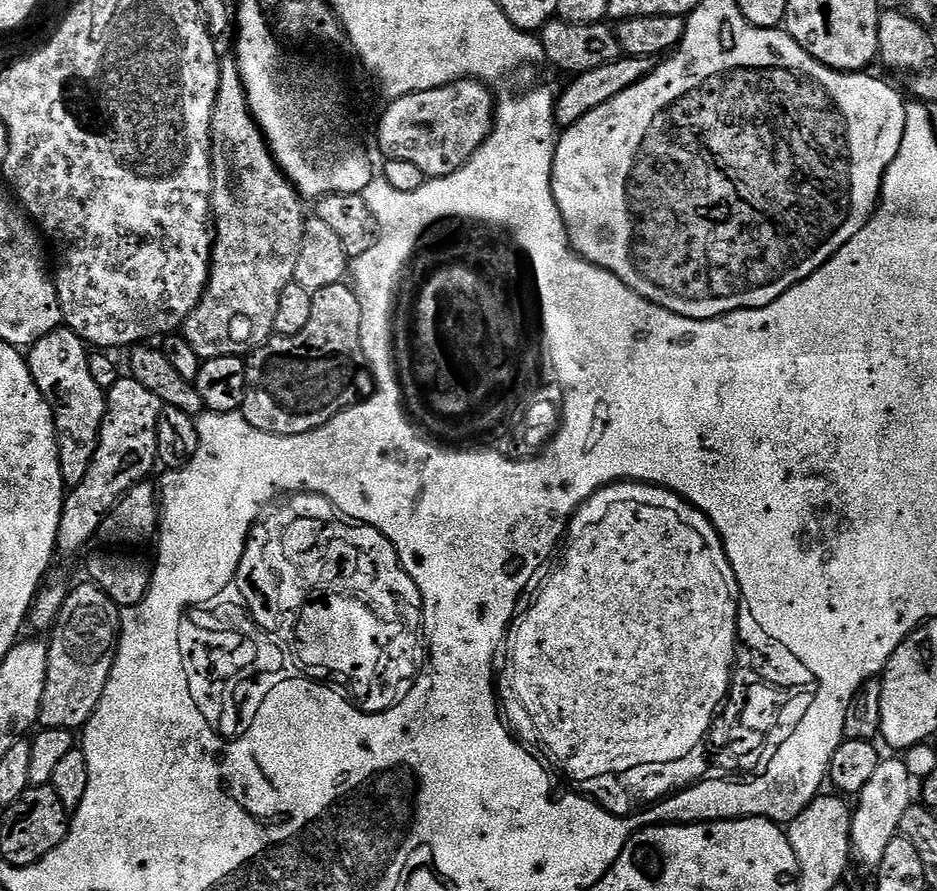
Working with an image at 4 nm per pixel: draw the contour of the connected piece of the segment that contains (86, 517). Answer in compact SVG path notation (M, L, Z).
M121 378L113 388L107 389L108 409L104 425L100 427L100 441L86 478L65 495L62 518L58 526L56 551L62 557L76 556L99 533L102 522L129 487L147 481L152 467L157 467L156 431L160 399L137 380Z

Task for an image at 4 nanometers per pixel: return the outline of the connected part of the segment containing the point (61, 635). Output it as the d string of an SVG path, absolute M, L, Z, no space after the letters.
M85 583L69 591L60 619L51 629L52 640L47 641L46 694L42 694L38 721L41 729L83 729L100 705L116 661L121 609L94 583Z

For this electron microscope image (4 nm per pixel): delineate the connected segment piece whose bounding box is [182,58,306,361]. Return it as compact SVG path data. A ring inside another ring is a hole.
M221 59L218 98L212 115L212 267L204 297L182 325L186 342L190 342L194 354L198 354L201 361L227 356L244 358L272 339L276 331L274 318L278 315L278 298L282 298L282 290L286 290L286 286L294 283L296 278L306 219L300 203L300 193L276 165L268 141L252 116L240 67L235 59Z

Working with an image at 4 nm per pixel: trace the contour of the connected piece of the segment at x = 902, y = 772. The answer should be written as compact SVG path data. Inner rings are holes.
M881 759L878 770L874 770L874 778L866 782L854 804L852 814L852 851L855 859L860 859L871 870L879 869L882 854L886 854L886 846L898 835L902 814L914 803L914 779L908 772L903 759Z

